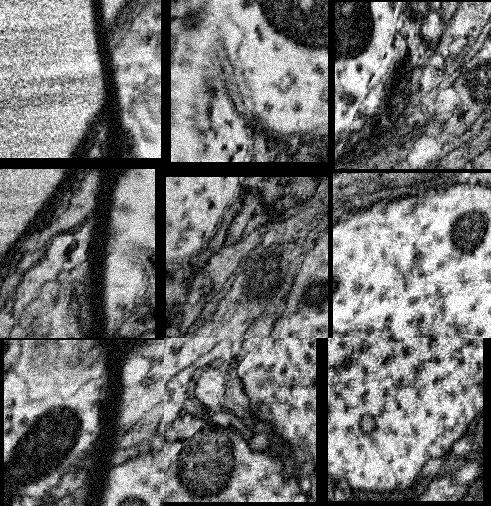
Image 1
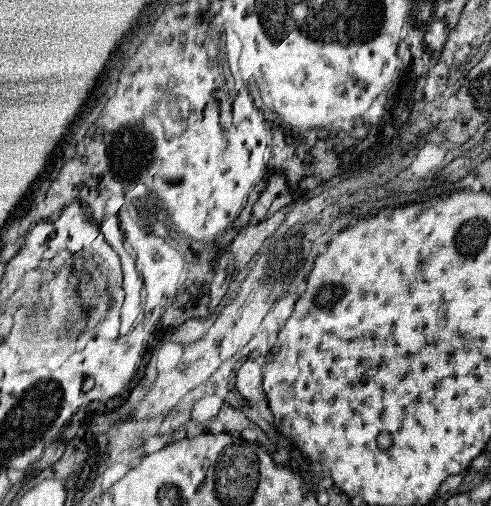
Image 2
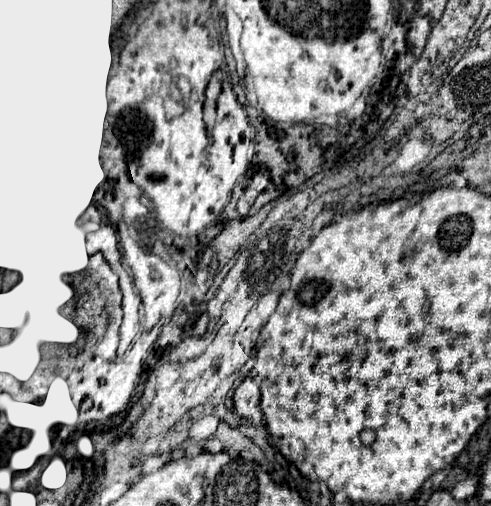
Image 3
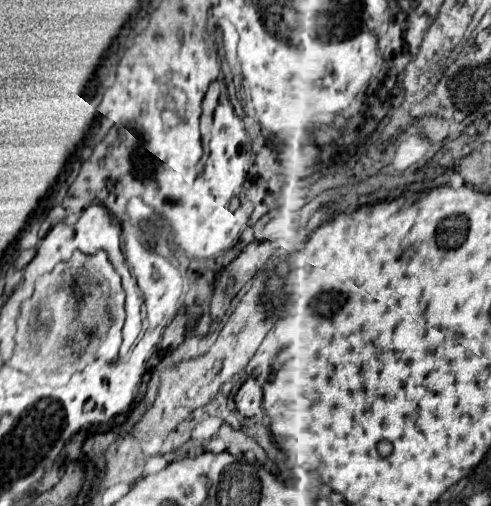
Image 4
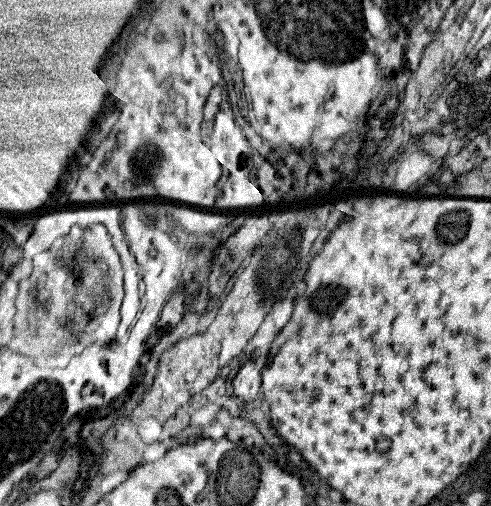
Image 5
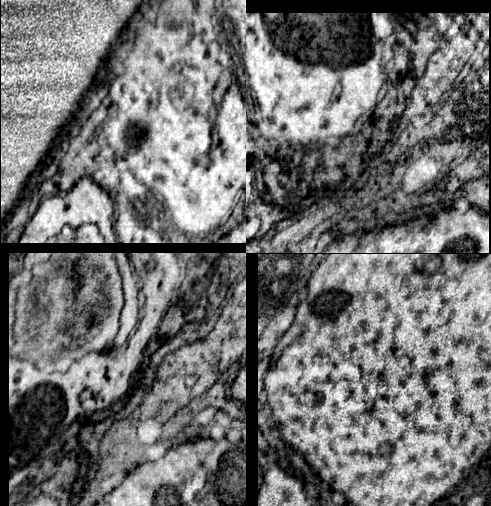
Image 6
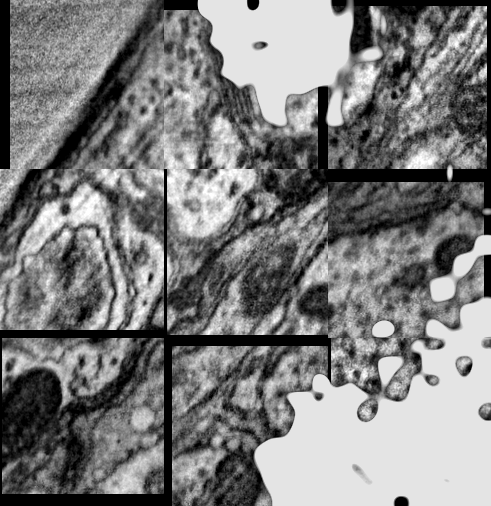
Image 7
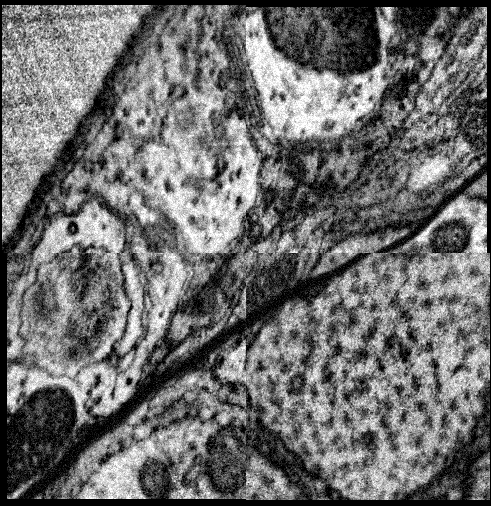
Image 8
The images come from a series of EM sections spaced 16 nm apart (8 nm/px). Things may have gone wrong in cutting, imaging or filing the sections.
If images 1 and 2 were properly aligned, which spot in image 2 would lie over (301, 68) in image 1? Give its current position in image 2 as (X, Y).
(314, 63)

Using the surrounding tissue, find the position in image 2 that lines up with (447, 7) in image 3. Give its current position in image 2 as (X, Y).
(463, 11)

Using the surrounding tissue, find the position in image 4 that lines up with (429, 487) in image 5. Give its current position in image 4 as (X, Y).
(430, 490)

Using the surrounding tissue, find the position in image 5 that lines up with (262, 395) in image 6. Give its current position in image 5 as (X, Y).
(259, 391)

